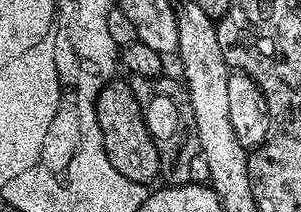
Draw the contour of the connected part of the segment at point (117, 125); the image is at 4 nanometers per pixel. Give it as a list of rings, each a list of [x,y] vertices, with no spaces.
[[[114,80],[98,92],[97,123],[103,136],[107,160],[111,160],[115,172],[127,176],[127,180],[142,184],[149,184],[153,177],[161,174],[161,153],[157,151],[157,142],[147,128],[145,114],[141,111],[139,100],[135,100],[135,92],[128,81]]]

